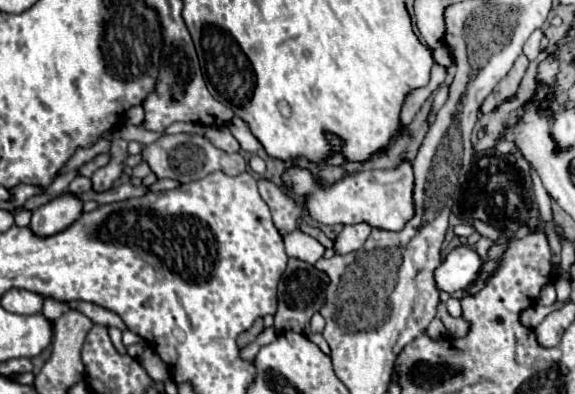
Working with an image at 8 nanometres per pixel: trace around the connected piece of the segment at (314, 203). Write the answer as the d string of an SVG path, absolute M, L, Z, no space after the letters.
M401 161L393 169L357 171L331 185L319 181L309 169L291 165L283 175L283 189L301 205L309 217L323 225L351 225L367 221L371 227L399 231L413 217L413 171L409 161Z

